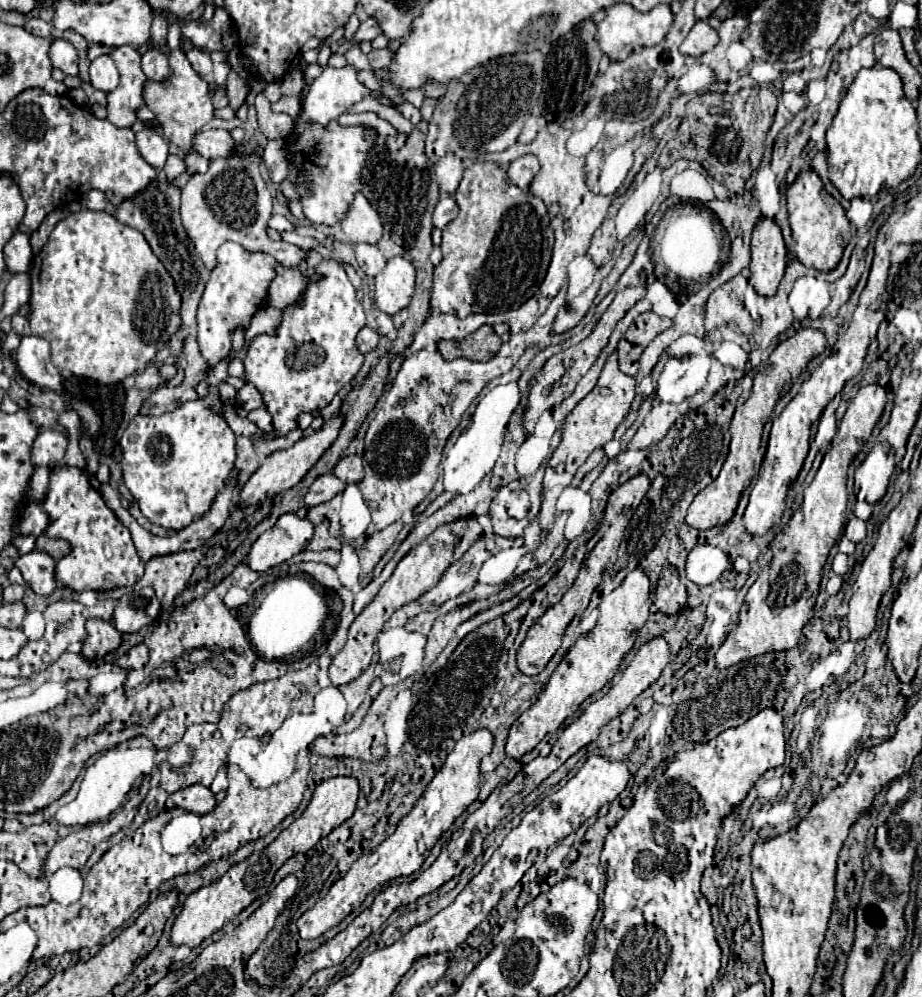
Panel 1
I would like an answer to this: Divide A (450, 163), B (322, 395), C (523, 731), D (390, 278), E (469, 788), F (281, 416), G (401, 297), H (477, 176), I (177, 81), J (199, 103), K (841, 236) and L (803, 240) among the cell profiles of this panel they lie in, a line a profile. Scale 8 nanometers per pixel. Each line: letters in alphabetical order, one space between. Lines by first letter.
A
B F
C
D G
E
H
I J
K L

